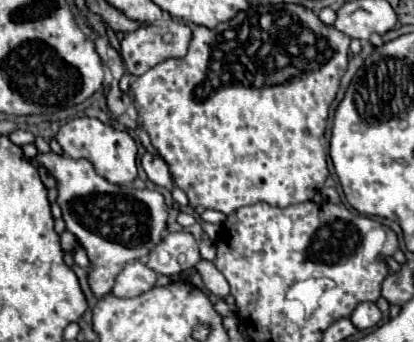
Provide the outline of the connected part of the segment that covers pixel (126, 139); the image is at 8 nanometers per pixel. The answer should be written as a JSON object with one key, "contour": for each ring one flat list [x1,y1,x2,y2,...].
{"contour":[[78,117,68,121,60,131,56,141,60,143,60,147,64,149,64,153,72,159,88,159,94,169,98,171,98,175,102,175,106,181,114,183,114,185,128,185,136,179,136,143,134,139,124,133,124,131,116,131,108,125,104,125,98,119,90,119,90,117]]}

